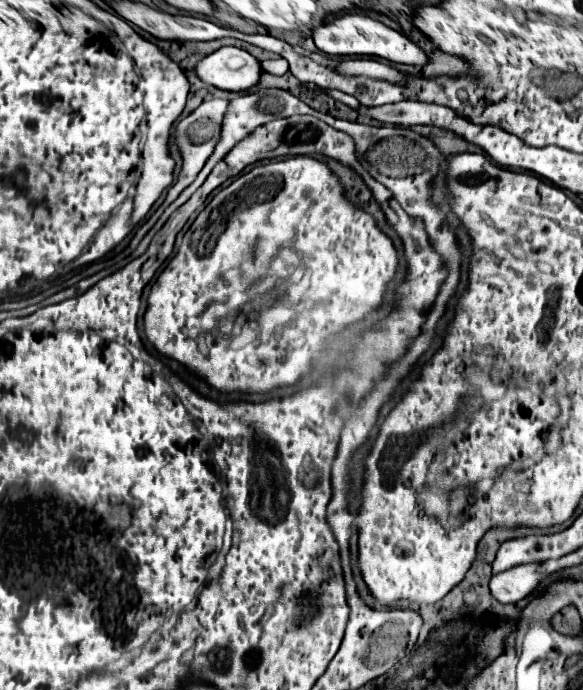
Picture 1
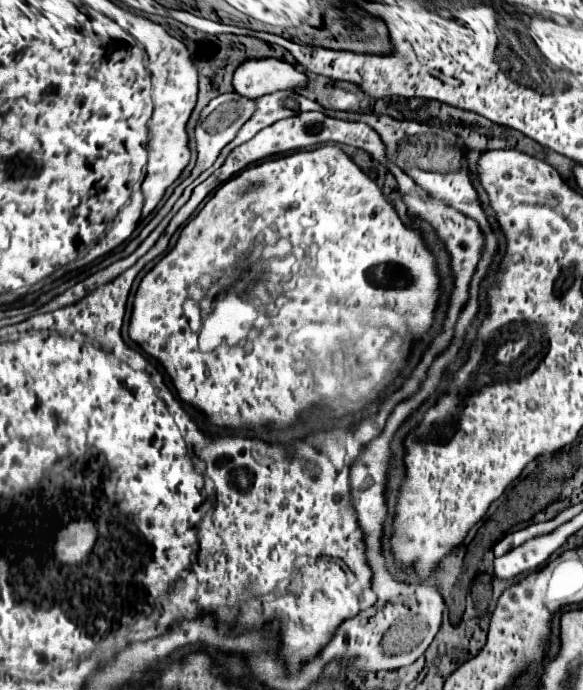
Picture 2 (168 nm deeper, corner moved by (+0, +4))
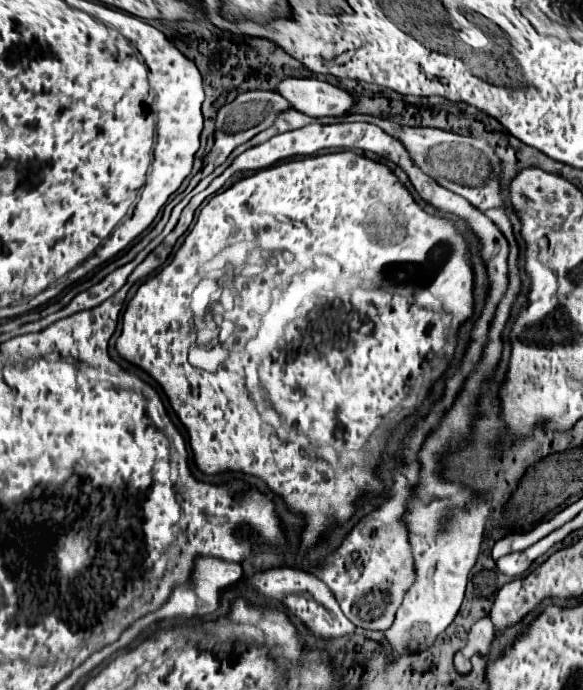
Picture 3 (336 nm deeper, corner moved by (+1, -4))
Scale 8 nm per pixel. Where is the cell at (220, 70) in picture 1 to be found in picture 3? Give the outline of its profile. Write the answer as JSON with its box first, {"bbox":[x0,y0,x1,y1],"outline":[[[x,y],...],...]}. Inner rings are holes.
{"bbox":[277,78,355,118],"outline":[[[287,78],[277,86],[277,92],[285,96],[295,110],[313,118],[337,118],[355,106],[353,94],[317,78]]]}

